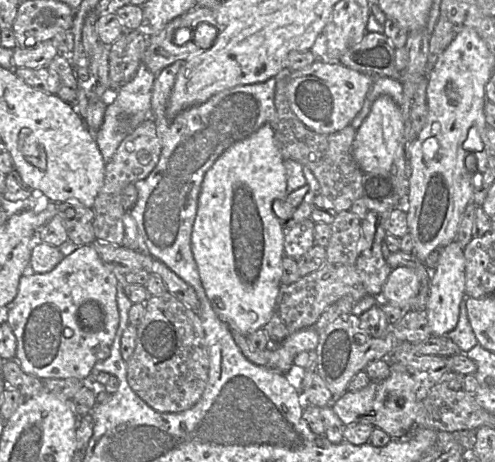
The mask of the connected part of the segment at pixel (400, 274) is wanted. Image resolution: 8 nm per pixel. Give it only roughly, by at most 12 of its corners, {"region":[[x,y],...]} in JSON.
{"region":[[413,269],[391,270],[378,298],[412,310],[420,282]]}

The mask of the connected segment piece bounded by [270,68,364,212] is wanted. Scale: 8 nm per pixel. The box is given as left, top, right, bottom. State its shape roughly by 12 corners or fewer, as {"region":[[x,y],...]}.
{"region":[[276,77],[271,121],[284,160],[307,166],[337,212],[362,197],[357,130],[320,134],[291,109]]}

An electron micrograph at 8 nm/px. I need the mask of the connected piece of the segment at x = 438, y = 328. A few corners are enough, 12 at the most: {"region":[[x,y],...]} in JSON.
{"region":[[463,248],[439,249],[425,308],[432,335],[446,336],[465,296]]}

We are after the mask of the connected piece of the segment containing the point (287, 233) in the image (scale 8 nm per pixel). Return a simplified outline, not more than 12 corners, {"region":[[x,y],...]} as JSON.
{"region":[[312,219],[284,223],[284,253],[299,259],[314,244]]}

